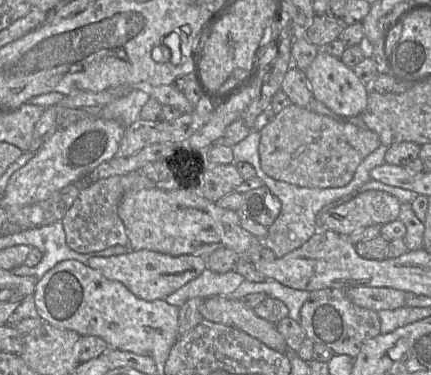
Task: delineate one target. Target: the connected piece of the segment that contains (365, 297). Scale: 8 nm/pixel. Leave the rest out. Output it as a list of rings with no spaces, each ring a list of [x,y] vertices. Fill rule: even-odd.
[[[356,286],[345,291],[355,305],[377,312],[405,306],[406,292],[398,289]]]

